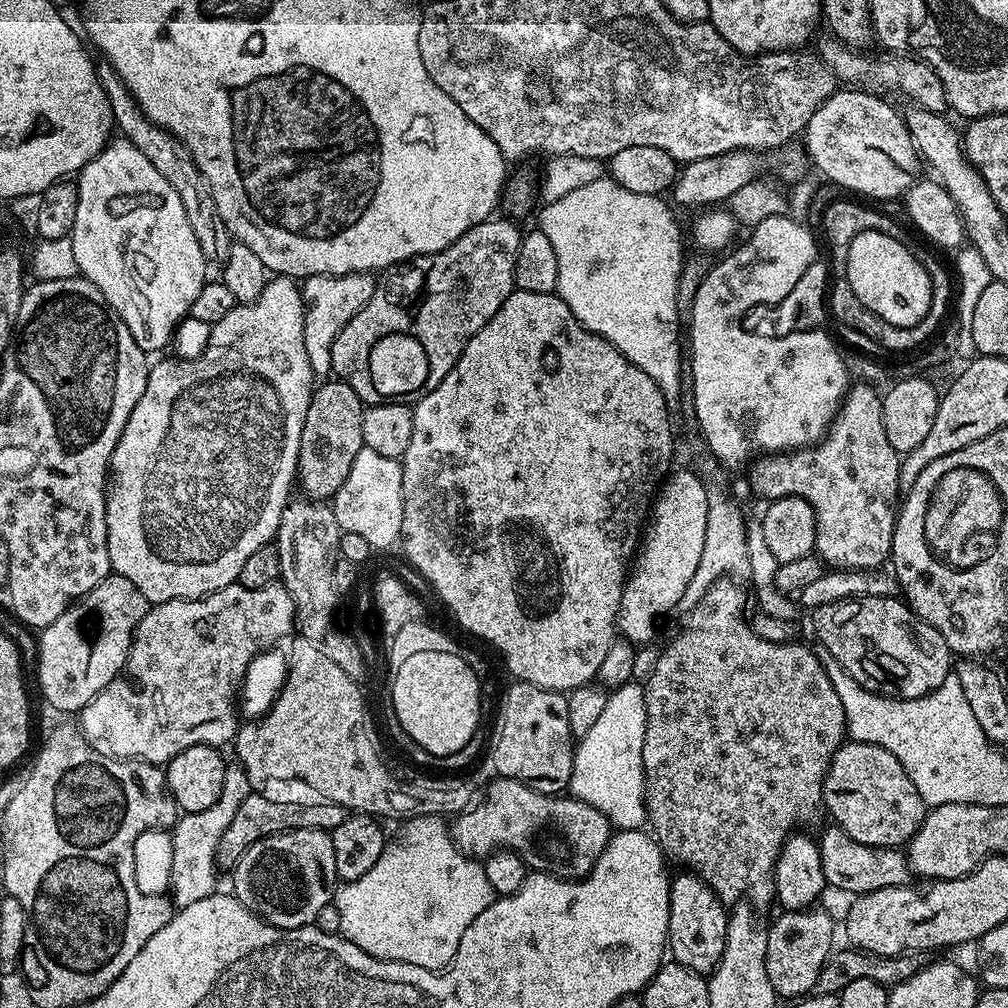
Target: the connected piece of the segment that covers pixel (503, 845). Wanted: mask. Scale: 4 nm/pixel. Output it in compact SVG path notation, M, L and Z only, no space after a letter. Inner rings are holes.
M496 778L493 781L484 801L473 803L467 812L457 815L451 821L452 840L460 847L461 852L469 858L487 858L495 852L507 850L515 852L532 872L544 872L562 880L578 880L587 876L602 850L606 850L609 838L614 835L614 829L607 818L594 810L594 806L568 794L547 796L517 780Z

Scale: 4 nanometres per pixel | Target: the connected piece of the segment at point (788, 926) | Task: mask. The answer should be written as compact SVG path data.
M784 910L773 924L767 925L766 958L770 982L777 997L803 998L813 991L820 972L834 951L832 916L817 910Z

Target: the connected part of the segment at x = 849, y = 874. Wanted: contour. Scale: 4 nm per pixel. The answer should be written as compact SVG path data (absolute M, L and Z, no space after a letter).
M829 826L821 836L818 836L820 845L820 861L824 883L829 889L837 888L840 892L852 892L853 897L865 896L874 890L887 888L903 888L913 879L914 873L908 866L907 855L900 848L883 848L859 844L846 834L846 830Z

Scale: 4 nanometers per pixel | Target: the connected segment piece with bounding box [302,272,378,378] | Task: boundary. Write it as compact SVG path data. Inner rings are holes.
M351 272L345 276L310 276L303 281L302 291L304 293L304 341L306 342L306 358L310 358L310 370L313 377L324 378L332 372L332 347L334 340L346 322L370 302L370 298L376 292L377 281L372 281L373 277L366 272Z

